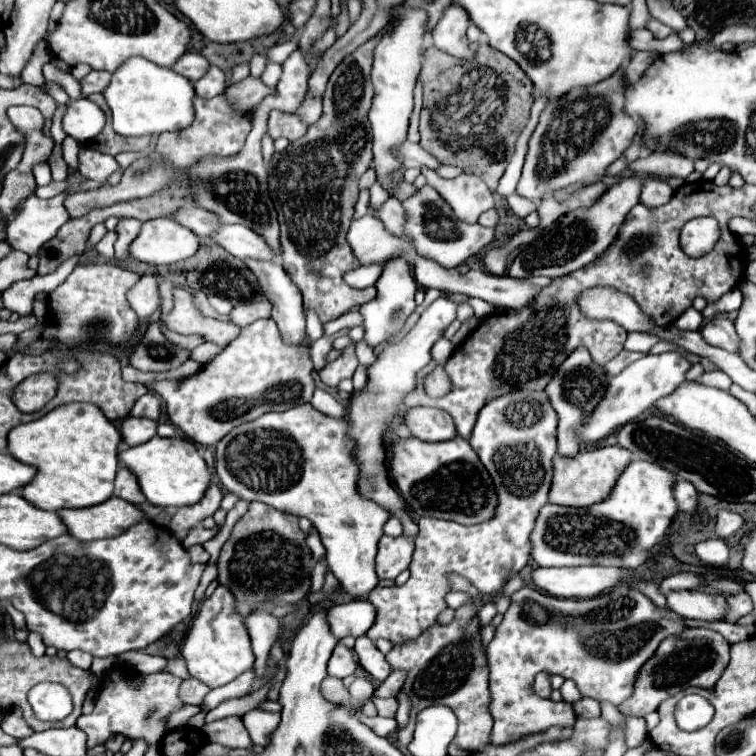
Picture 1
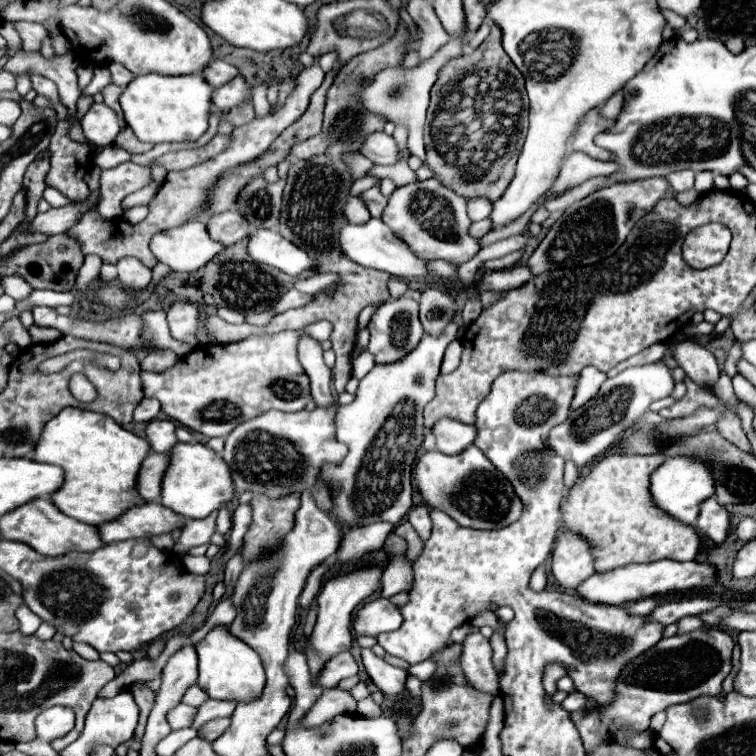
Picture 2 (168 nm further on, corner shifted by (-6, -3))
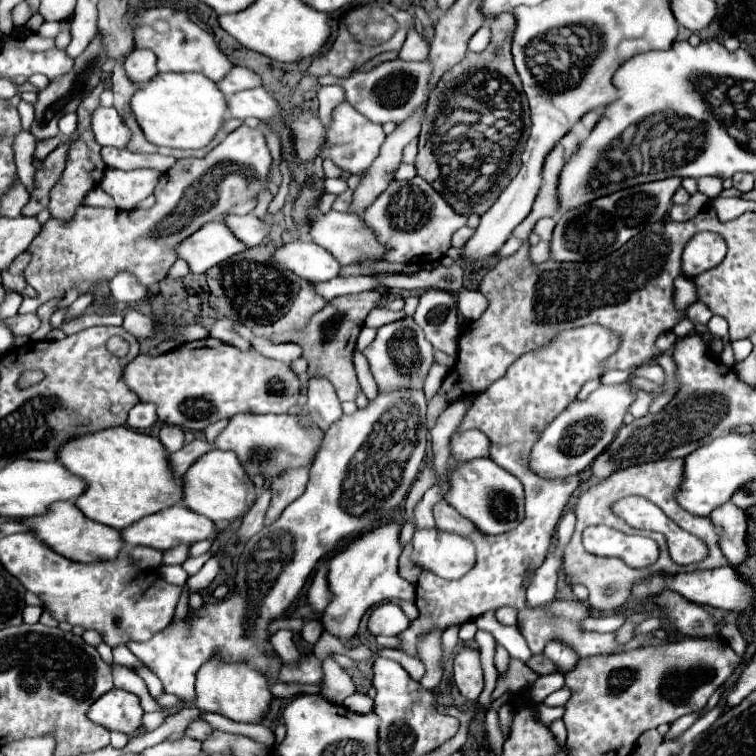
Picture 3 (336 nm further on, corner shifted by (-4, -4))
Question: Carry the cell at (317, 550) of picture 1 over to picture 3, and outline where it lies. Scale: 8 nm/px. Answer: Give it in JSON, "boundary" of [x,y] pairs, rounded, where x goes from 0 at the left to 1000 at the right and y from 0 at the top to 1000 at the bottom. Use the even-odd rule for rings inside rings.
{"boundary":[[[403,817],[401,831],[397,836],[398,844],[407,851],[409,853],[415,853],[426,839],[421,839],[423,836],[423,823]]]}

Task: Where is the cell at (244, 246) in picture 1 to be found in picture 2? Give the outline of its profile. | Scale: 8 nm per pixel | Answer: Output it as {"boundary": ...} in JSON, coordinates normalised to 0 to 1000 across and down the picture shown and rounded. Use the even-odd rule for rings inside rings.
{"boundary":[[[333,304],[328,312],[328,333],[336,347],[362,352],[384,365],[421,354],[399,328],[360,304]]]}

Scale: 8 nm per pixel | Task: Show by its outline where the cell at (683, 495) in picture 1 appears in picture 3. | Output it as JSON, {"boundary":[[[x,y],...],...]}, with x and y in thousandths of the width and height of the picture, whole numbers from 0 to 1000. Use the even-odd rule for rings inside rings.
{"boundary":[[[968,665],[947,671],[937,687],[942,689],[952,716],[952,726],[960,734],[963,745],[976,747],[989,737],[989,724],[987,724],[987,697],[989,697],[989,681],[987,676],[976,673]]]}

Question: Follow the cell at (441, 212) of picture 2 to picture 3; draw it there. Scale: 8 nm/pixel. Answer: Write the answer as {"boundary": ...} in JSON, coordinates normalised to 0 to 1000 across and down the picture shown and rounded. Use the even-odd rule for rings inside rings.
{"boundary":[[[548,234],[542,239],[524,239],[521,237],[513,245],[513,250],[508,255],[503,255],[497,261],[497,266],[484,276],[481,290],[484,290],[484,298],[489,298],[500,308],[500,316],[519,327],[519,332],[511,337],[513,345],[532,345],[532,348],[550,348],[550,351],[561,351],[563,348],[563,337],[566,340],[577,340],[577,343],[590,337],[590,332],[598,327],[601,306],[606,306],[608,300],[616,298],[616,284],[603,282],[585,263],[585,258],[558,234]]]}

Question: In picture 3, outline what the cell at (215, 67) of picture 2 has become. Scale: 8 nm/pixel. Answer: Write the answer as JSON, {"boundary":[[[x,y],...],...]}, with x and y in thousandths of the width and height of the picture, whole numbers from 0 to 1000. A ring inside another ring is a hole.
{"boundary":[[[310,89],[310,91],[304,91],[304,97],[302,97],[294,107],[288,107],[286,112],[288,112],[288,118],[291,118],[296,126],[307,126],[307,123],[315,123],[315,120],[320,120],[320,118],[344,115],[347,107],[344,107],[344,102],[341,102],[336,94],[331,94],[331,91],[325,91],[325,89]]]}

